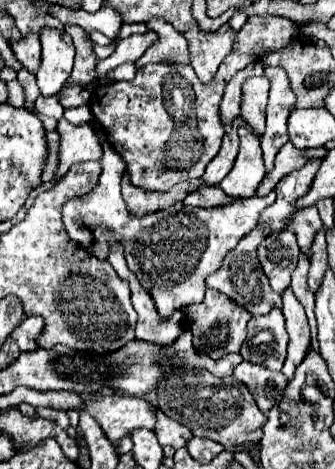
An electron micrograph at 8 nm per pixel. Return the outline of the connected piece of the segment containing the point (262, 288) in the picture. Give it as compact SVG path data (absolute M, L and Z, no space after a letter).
M260 224L250 232L246 234L222 260L220 268L216 272L212 272L206 280L206 286L212 288L212 290L218 290L226 296L230 296L232 300L236 300L236 304L240 304L242 308L246 308L252 316L258 316L258 314L266 314L270 312L270 308L276 304L280 306L280 296L276 292L272 292L270 284L268 284L268 278L264 276L262 268L260 268L260 262L258 262L258 256L256 256L256 248L258 244L262 242L262 238L268 236L264 232L264 228L260 228Z

